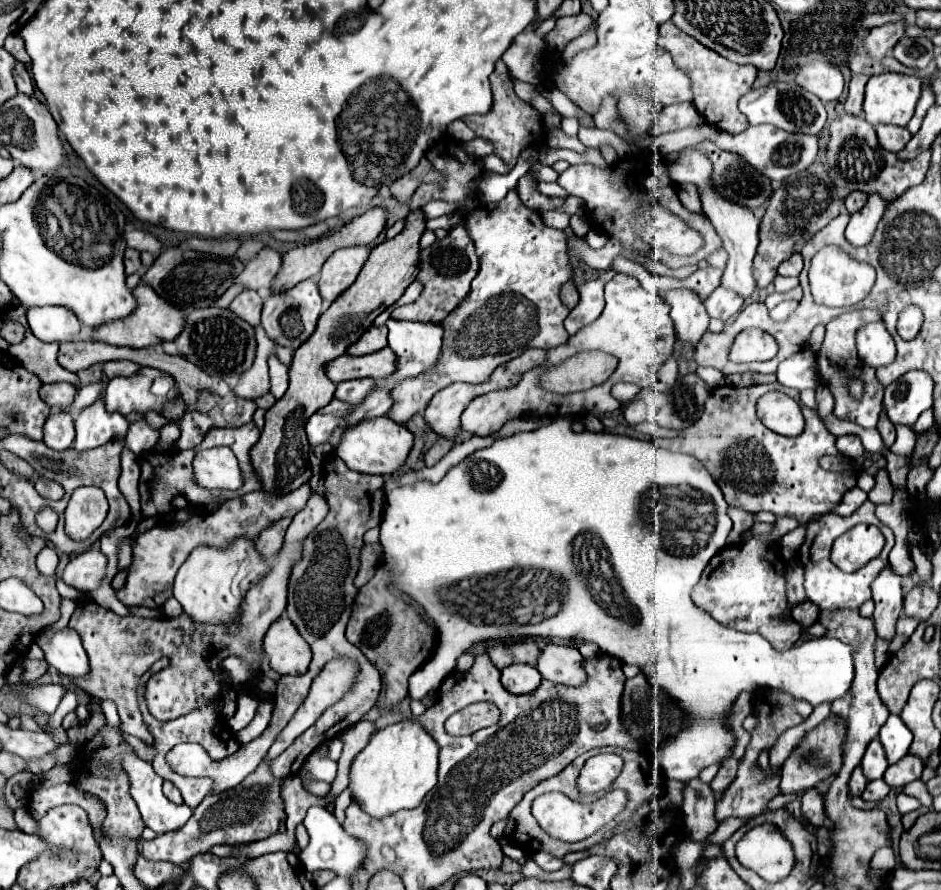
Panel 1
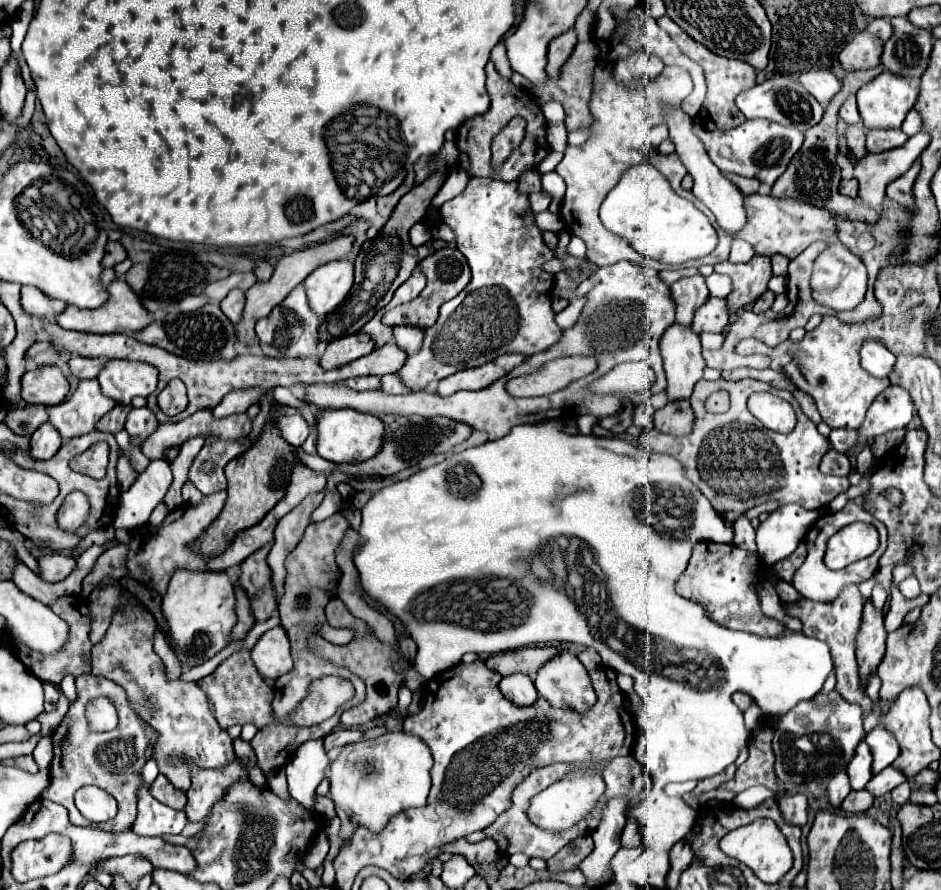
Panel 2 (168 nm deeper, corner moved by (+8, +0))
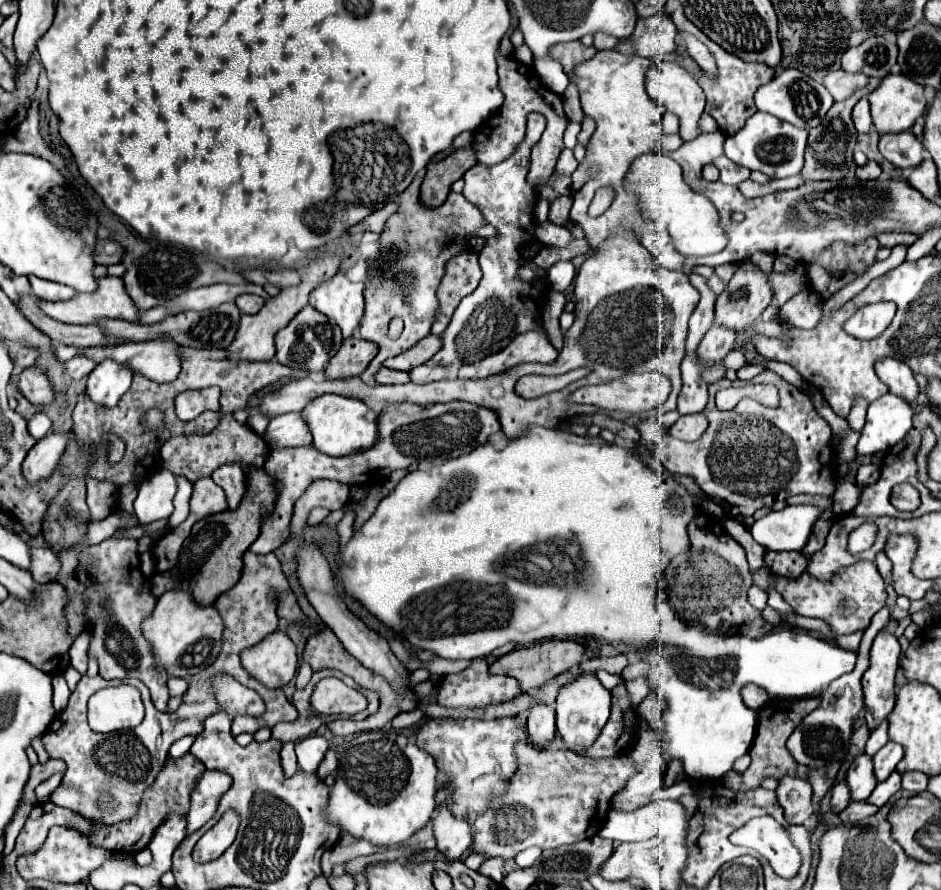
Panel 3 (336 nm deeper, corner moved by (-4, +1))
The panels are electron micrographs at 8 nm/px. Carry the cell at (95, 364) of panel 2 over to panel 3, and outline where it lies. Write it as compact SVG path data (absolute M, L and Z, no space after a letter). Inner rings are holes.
M74 357L66 361L66 371L72 379L82 379L84 375L90 375L90 371L96 367L96 363L88 357Z

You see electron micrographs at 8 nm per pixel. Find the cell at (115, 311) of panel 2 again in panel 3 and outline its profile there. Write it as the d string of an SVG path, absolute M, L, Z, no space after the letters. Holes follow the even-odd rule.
M100 277L98 279L98 291L92 291L90 295L86 293L76 293L74 299L62 301L62 303L50 303L50 301L38 301L40 309L62 323L74 323L74 325L88 325L88 323L96 323L96 319L100 317L108 317L108 319L124 319L124 321L136 321L138 319L138 309L132 303L132 299L128 297L124 283L120 277Z

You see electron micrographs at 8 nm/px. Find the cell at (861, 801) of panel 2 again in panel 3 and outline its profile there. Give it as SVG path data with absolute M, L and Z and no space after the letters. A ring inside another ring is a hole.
M852 801L852 803L846 807L846 811L842 811L838 817L842 819L842 823L850 823L850 825L854 825L854 823L860 823L862 819L874 815L876 811L878 811L878 807L874 807L874 805L866 803L866 801L862 801L862 803Z

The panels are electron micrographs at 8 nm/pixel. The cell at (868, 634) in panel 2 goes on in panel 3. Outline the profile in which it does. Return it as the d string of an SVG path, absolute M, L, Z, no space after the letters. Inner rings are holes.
M882 629L870 649L870 667L862 677L864 703L866 703L866 721L868 731L874 731L894 709L894 675L898 669L900 643L898 639Z

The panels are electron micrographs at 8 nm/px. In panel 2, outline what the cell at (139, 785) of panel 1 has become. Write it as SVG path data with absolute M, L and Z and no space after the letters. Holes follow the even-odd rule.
M148 760L142 768L142 786L138 788L138 816L132 830L140 836L162 836L162 834L180 834L188 824L184 810L174 810L166 804L160 804L150 794L150 784L158 776L158 766L154 760Z

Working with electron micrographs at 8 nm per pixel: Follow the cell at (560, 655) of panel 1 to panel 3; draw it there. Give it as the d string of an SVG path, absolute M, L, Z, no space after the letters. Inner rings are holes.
M582 673L572 683L560 689L556 699L556 733L562 737L568 751L582 755L588 747L592 747L594 739L600 735L602 727L610 717L610 701L610 691L592 673Z

